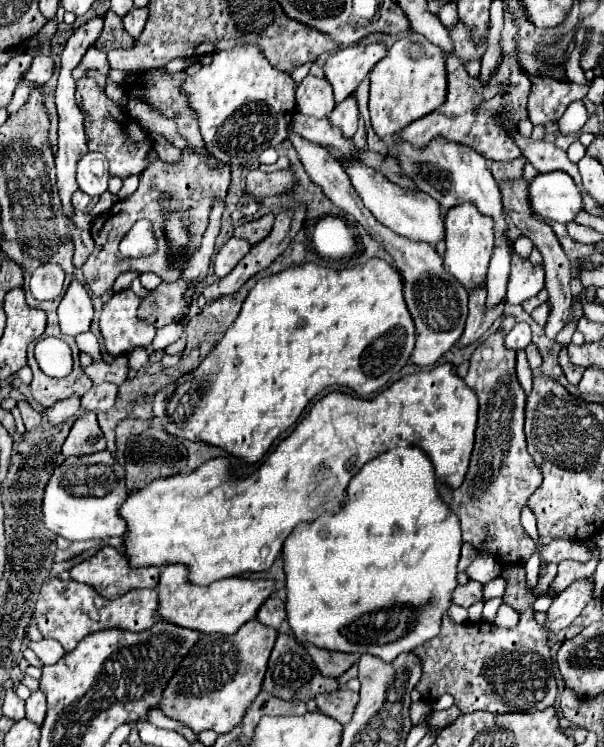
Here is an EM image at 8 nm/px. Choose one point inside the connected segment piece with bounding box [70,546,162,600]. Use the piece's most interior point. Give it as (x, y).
(109, 571)

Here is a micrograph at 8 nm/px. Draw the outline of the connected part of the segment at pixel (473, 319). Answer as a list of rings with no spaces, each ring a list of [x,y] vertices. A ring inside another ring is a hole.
[[[486,284],[476,288],[476,292],[470,292],[470,304],[468,304],[468,320],[466,320],[466,330],[460,338],[460,344],[466,346],[474,340],[478,340],[496,318],[502,316],[504,312],[504,302],[496,304],[496,308],[486,308]]]

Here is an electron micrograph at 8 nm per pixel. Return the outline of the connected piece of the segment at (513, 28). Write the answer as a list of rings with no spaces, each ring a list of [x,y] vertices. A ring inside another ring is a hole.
[[[506,8],[504,10],[504,28],[500,34],[500,50],[502,56],[498,60],[498,66],[488,82],[482,82],[478,76],[470,78],[464,60],[480,60],[488,48],[488,36],[482,36],[478,42],[474,40],[472,28],[458,20],[454,26],[446,28],[452,36],[452,56],[446,56],[446,70],[448,70],[448,96],[446,102],[436,108],[436,112],[430,112],[428,116],[422,116],[420,120],[414,120],[408,124],[408,128],[402,130],[404,140],[412,144],[428,144],[434,136],[442,134],[452,142],[464,142],[472,146],[476,152],[480,152],[484,158],[490,160],[514,160],[522,152],[512,140],[512,134],[508,132],[510,126],[518,126],[520,120],[524,120],[528,114],[528,90],[530,90],[530,78],[522,70],[516,58],[516,36],[518,36],[518,24],[514,14]],[[496,112],[502,112],[500,120],[496,120]]]

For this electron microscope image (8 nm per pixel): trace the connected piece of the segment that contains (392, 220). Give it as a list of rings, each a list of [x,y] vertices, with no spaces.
[[[358,164],[344,166],[346,174],[350,176],[356,192],[360,194],[364,206],[388,228],[398,232],[400,236],[406,236],[416,242],[426,242],[430,246],[436,246],[438,242],[444,240],[444,216],[442,216],[442,206],[436,204],[432,196],[420,190],[410,190],[410,188],[400,188],[398,184],[392,184],[384,174],[362,168]]]

